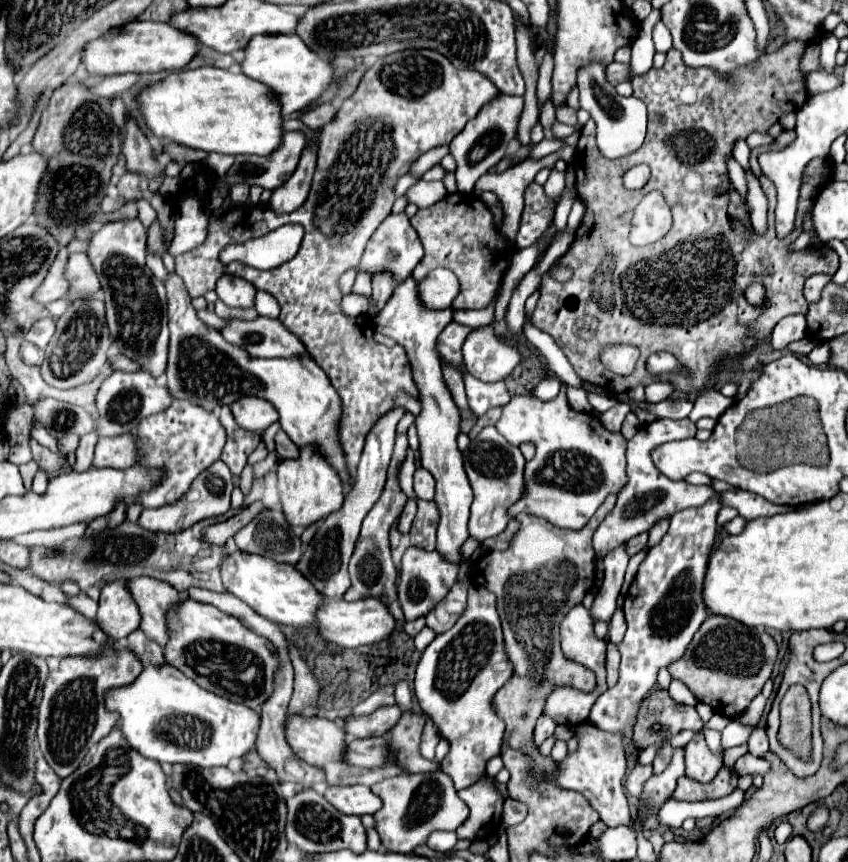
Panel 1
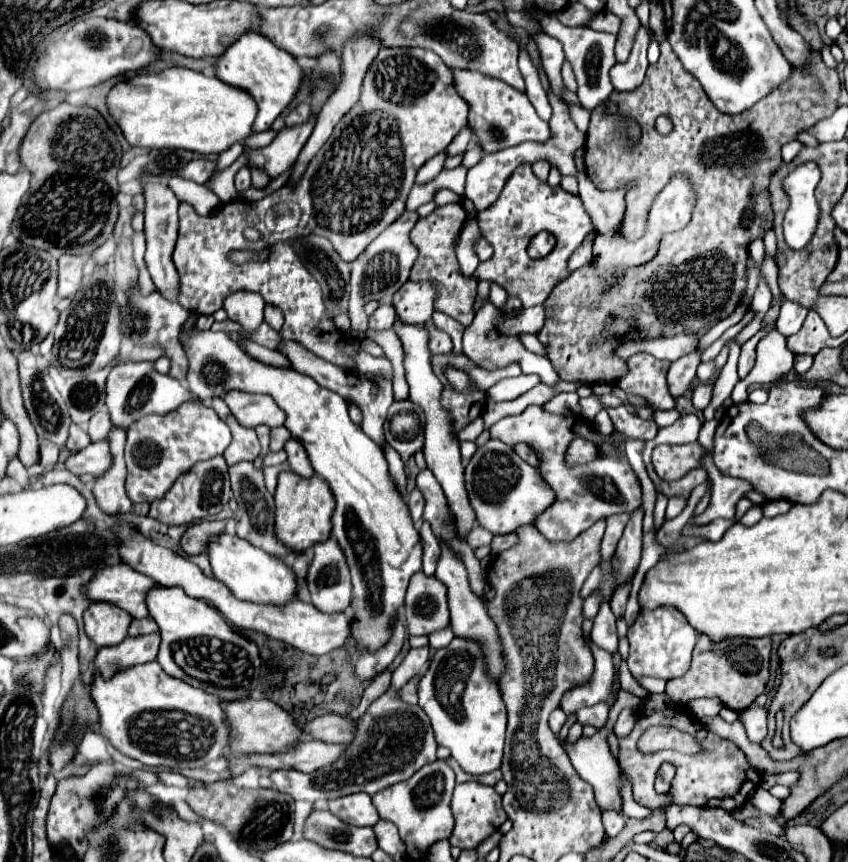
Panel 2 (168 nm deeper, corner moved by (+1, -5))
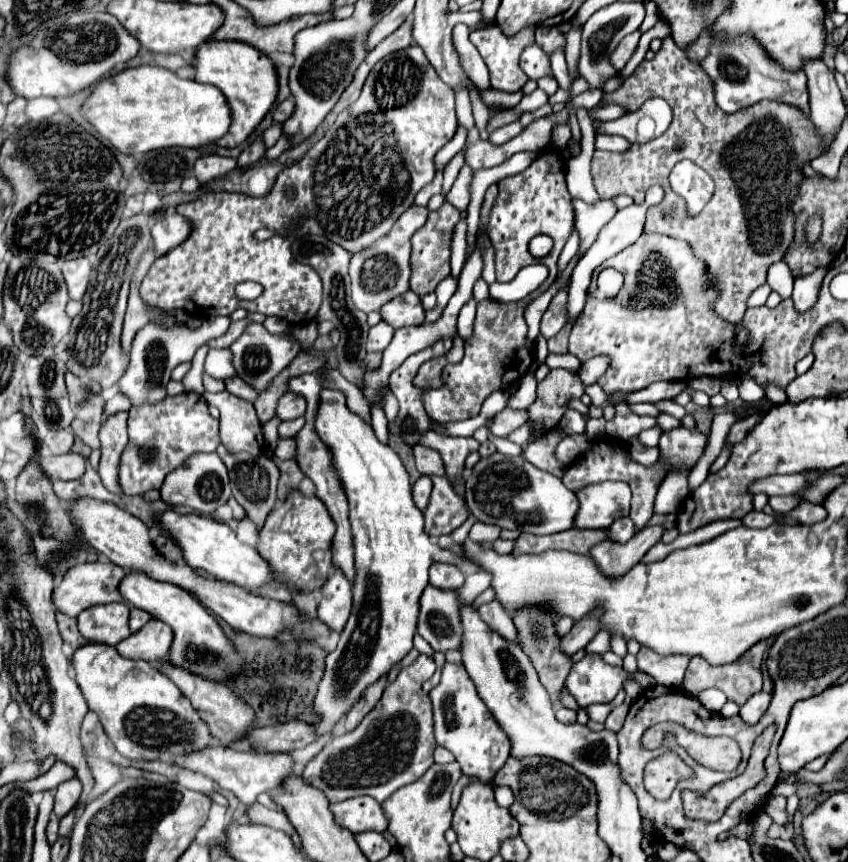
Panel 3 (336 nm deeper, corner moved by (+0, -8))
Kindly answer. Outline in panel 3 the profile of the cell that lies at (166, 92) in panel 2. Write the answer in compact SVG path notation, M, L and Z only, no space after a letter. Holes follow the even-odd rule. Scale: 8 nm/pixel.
M160 66L126 68L96 84L82 104L84 118L122 154L160 148L198 148L222 138L230 126L230 108L222 92L210 84L184 80Z

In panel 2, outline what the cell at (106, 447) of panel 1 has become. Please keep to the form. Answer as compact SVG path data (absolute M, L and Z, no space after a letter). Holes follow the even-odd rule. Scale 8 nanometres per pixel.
M109 441L87 445L85 449L73 453L65 465L67 471L71 471L73 475L89 473L93 477L99 477L101 473L109 471L109 467L113 465L113 455L109 453Z

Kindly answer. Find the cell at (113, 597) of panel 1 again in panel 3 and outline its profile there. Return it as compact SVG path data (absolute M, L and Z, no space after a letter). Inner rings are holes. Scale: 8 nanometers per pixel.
M122 602L92 606L80 612L78 630L90 642L104 642L116 646L130 636L128 630L128 606Z

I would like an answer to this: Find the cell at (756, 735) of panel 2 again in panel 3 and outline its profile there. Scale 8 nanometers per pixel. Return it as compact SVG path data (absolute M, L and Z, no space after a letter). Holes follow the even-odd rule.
M764 690L756 692L754 696L750 696L750 700L740 708L742 720L748 722L748 724L756 724L762 718L762 714L766 712L766 708L770 704L770 698L772 696L768 692L764 692Z

